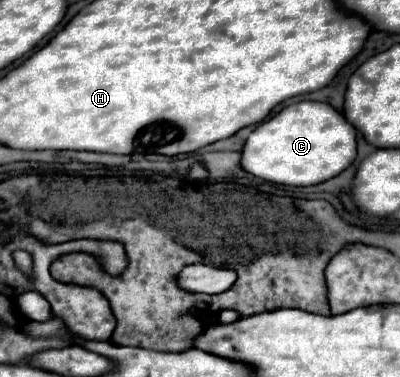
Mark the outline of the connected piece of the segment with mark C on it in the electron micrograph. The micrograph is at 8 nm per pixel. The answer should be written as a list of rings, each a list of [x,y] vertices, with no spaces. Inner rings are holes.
[[[295,102],[249,134],[241,166],[253,176],[275,184],[315,186],[341,174],[353,164],[355,156],[357,130],[339,110],[325,102]]]

